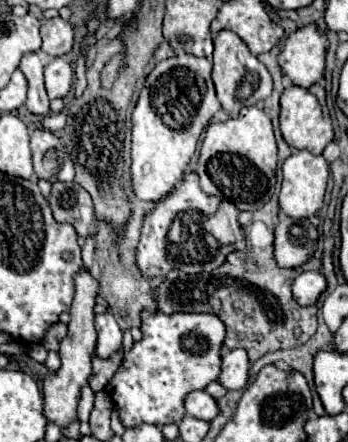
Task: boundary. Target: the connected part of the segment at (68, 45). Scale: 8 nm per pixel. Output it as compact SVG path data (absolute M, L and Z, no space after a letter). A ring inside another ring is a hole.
M63 18L45 20L45 24L41 26L41 38L43 52L47 52L49 56L63 56L73 48L73 26Z

